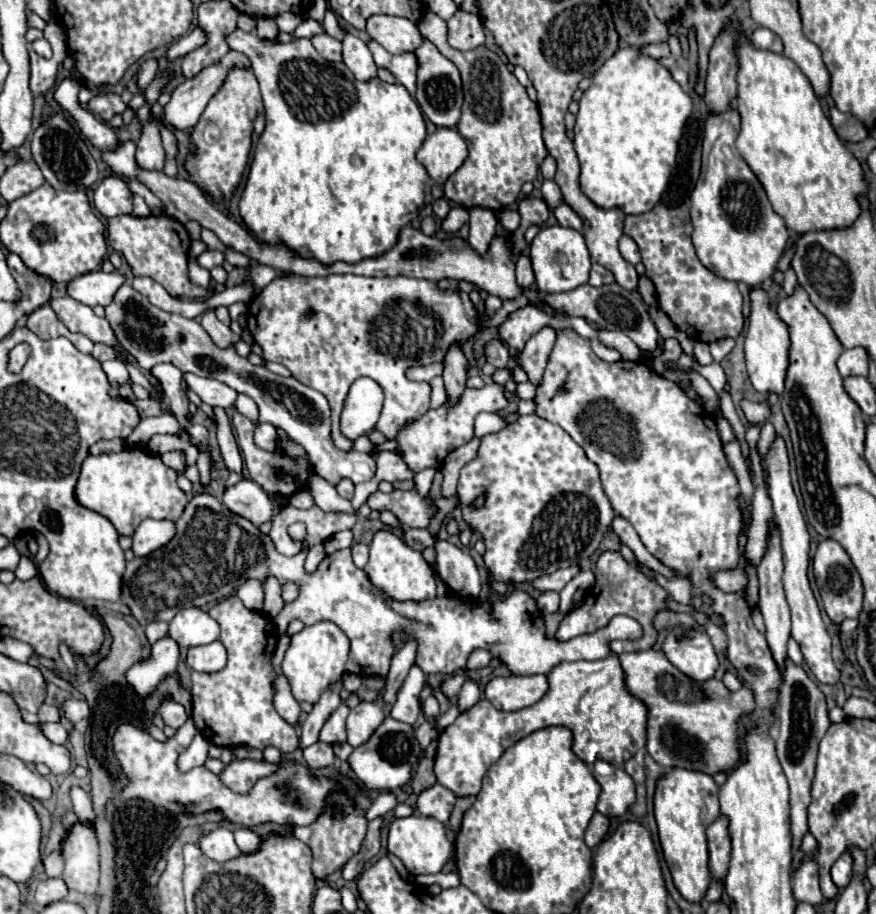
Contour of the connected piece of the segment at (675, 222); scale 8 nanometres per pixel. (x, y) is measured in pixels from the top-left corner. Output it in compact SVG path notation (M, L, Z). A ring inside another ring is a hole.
M658 204L654 210L638 216L626 216L624 232L636 240L646 276L656 286L658 306L668 318L698 342L716 342L720 338L738 338L744 326L742 294L736 282L718 278L696 256L692 244L692 222L688 206L666 208Z

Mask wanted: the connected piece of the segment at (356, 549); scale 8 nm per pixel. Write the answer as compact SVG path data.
M354 544L352 546L352 558L354 558L354 564L358 568L364 568L364 564L368 562L368 546L366 544Z

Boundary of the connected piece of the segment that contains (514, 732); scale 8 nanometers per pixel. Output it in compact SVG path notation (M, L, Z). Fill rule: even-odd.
M608 656L606 660L596 660L596 662L562 662L548 674L548 680L550 680L550 690L546 692L546 696L528 708L522 708L516 712L504 712L504 710L496 710L488 700L480 700L470 710L462 712L454 720L454 724L444 728L438 736L438 750L434 758L434 774L438 782L448 790L452 790L456 796L478 794L484 774L504 754L506 748L516 744L520 738L548 726L568 728L574 738L572 750L586 764L594 764L596 760L606 760L608 764L624 766L626 760L630 760L640 748L646 746L648 712L638 698L628 694L624 686L624 674L616 656Z

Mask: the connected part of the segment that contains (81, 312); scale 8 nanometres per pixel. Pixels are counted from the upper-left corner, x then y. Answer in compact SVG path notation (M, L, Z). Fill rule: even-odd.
M54 298L50 306L58 312L58 318L70 332L82 332L92 342L104 342L108 346L116 346L116 336L106 318L100 318L92 312L90 306L76 302L74 298Z

